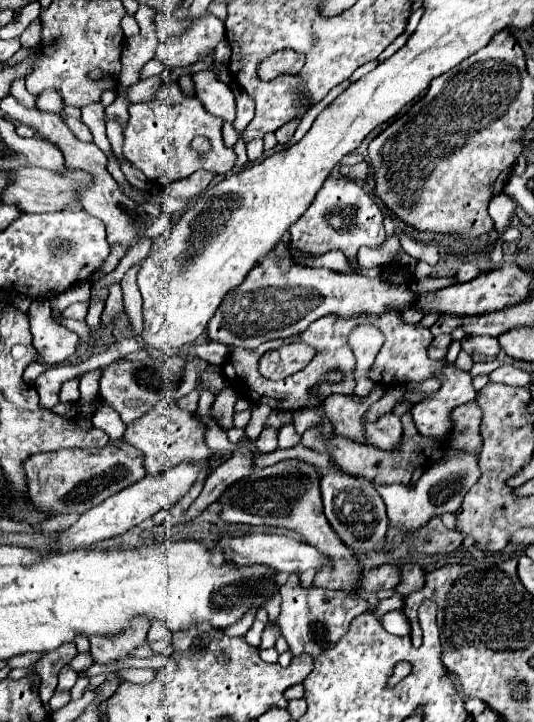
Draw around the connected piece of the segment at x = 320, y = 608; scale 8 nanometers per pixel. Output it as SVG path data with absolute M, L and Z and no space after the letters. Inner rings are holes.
M291 574L287 584L281 588L281 614L279 614L279 626L289 642L289 650L293 656L299 656L303 652L309 652L309 656L317 656L325 648L333 646L349 628L351 620L363 612L369 610L369 604L365 598L357 594L345 594L335 590L323 590L317 586L303 588L299 574Z

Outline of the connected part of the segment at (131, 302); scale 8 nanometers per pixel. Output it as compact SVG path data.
M139 262L127 270L127 274L121 280L121 288L123 288L125 310L129 314L129 320L133 324L135 334L139 336L143 330L143 316L141 316L141 292L137 286L137 274L139 274Z

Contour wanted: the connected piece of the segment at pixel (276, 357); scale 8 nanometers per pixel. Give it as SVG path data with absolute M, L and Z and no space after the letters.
M287 344L279 350L267 352L259 362L261 376L269 380L283 380L303 370L315 356L315 348L309 344Z

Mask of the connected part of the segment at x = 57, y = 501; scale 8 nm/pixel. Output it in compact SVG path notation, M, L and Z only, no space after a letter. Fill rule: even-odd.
M103 404L101 412L97 412L91 421L93 426L109 435L109 442L105 448L43 452L37 456L29 456L29 460L25 462L25 472L29 480L29 498L39 508L47 508L51 514L71 514L71 512L81 514L101 504L115 492L147 476L147 470L141 462L141 452L131 444L123 442L125 424L121 424L117 412L113 412L107 404Z

